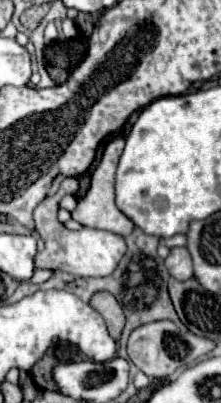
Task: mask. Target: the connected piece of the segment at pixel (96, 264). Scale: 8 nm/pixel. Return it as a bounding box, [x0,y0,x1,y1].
[34,178,126,278]

